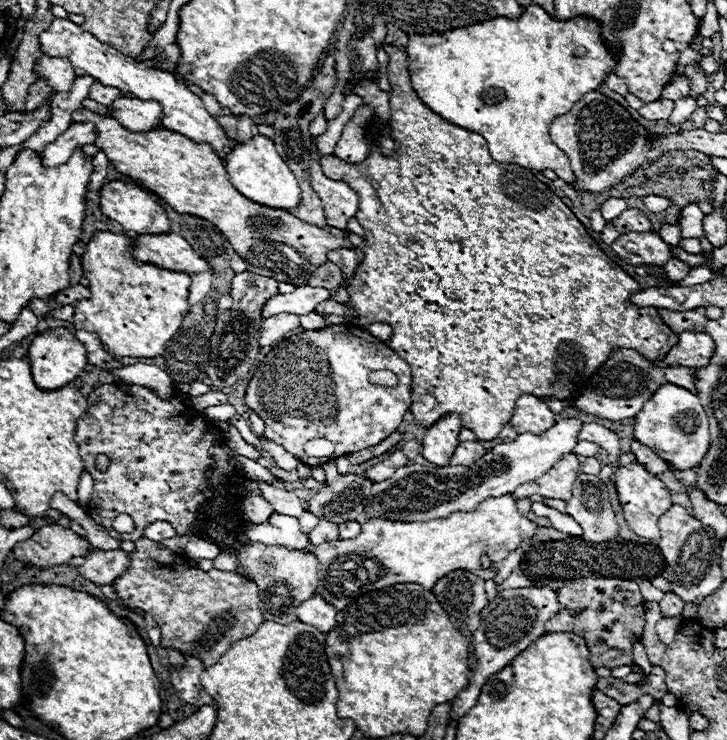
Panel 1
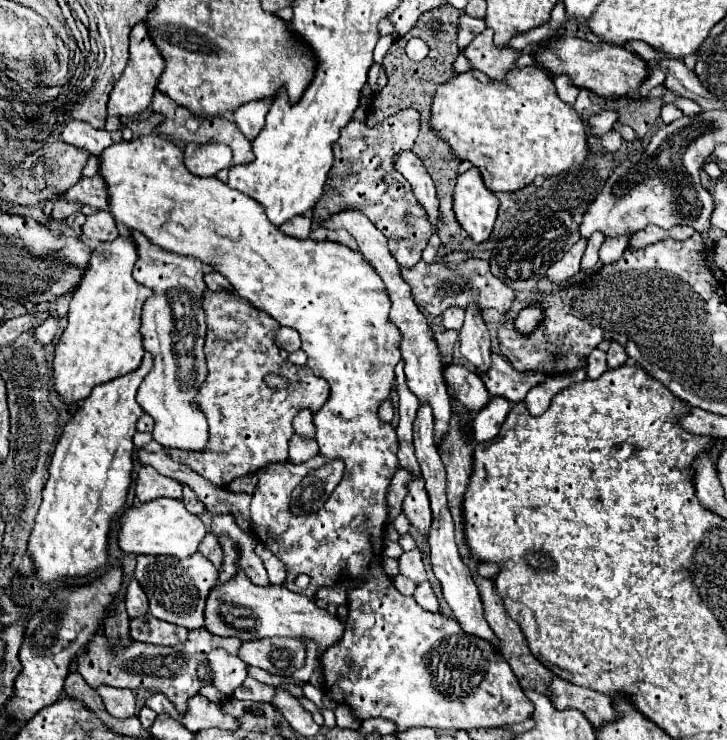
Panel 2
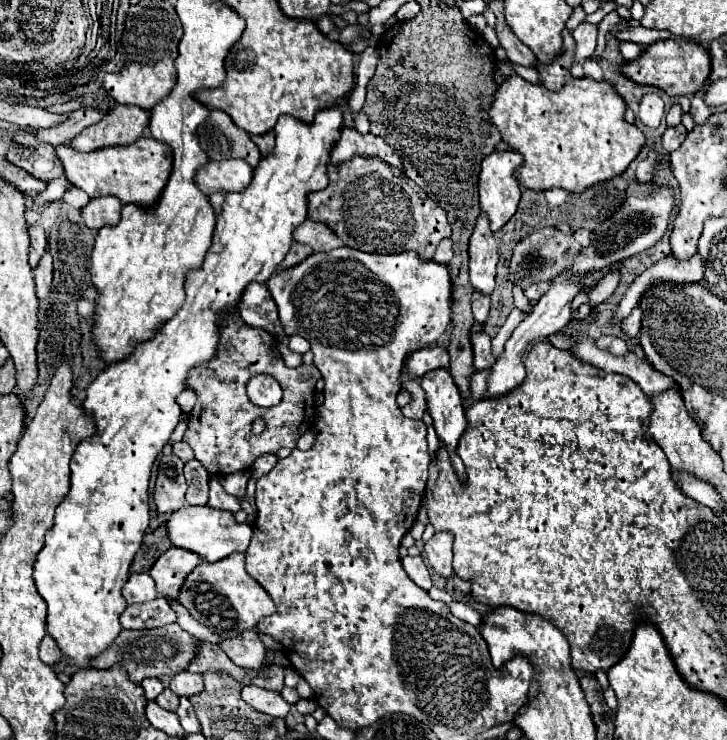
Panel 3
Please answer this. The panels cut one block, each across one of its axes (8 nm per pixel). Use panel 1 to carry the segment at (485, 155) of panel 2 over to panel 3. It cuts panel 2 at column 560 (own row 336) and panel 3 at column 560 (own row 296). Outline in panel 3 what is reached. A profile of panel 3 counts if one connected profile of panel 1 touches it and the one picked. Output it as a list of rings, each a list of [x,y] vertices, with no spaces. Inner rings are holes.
[[[508,76],[504,80],[504,84],[496,90],[494,102],[492,102],[488,114],[490,114],[490,122],[498,128],[500,136],[502,136],[502,142],[506,142],[510,150],[514,150],[514,152],[524,156],[524,164],[516,170],[516,180],[524,188],[530,188],[530,190],[536,190],[536,192],[544,192],[544,190],[550,190],[550,188],[564,188],[568,192],[584,192],[584,188],[588,188],[588,186],[592,186],[596,182],[602,182],[602,180],[608,180],[608,178],[614,178],[614,176],[622,174],[628,168],[628,164],[638,156],[638,152],[640,152],[640,148],[644,144],[644,134],[634,124],[628,124],[624,120],[624,110],[626,110],[626,102],[612,90],[612,86],[608,82],[596,82],[592,78],[570,78],[570,80],[566,80],[566,86],[560,92],[550,92],[544,86],[530,84],[530,82],[522,80],[520,76]]]

